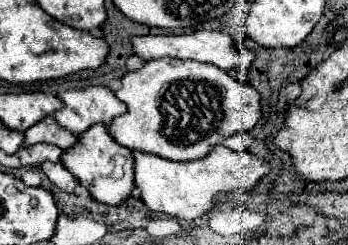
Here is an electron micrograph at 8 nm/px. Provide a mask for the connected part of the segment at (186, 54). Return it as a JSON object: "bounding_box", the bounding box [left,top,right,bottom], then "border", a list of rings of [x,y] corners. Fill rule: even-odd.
{"bounding_box":[133,31,255,73],"border":[[[195,31],[189,35],[147,35],[147,37],[133,37],[135,55],[143,59],[161,59],[161,57],[175,57],[175,59],[193,59],[201,63],[213,63],[223,71],[241,71],[249,73],[251,63],[255,59],[255,53],[237,41],[233,41],[229,35],[221,31]]]}

